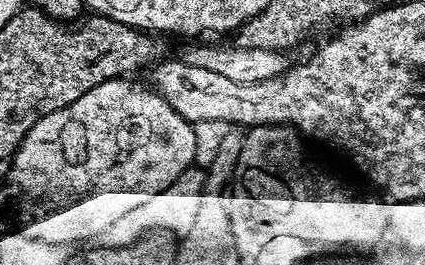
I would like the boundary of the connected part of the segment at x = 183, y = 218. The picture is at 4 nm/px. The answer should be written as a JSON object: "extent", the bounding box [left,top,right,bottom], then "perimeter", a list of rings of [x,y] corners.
{"extent":[99,166,206,247],"perimeter":[[[190,166],[169,186],[150,200],[145,200],[139,207],[122,215],[116,223],[99,235],[99,242],[107,247],[125,247],[135,243],[139,238],[149,233],[166,232],[174,237],[182,238],[189,234],[194,227],[198,208],[201,204],[201,196],[204,190],[204,176],[206,171],[202,167]]]}

